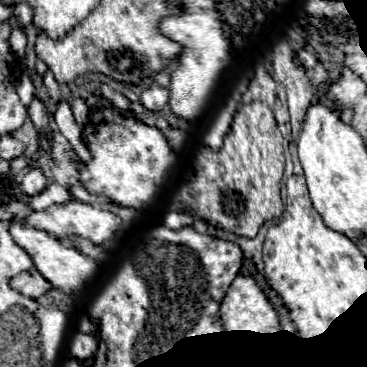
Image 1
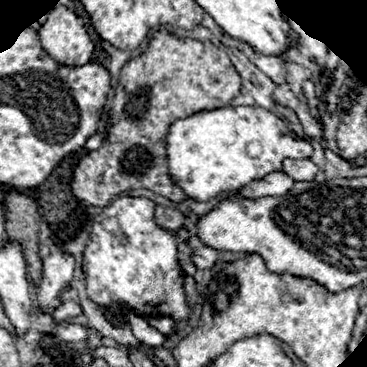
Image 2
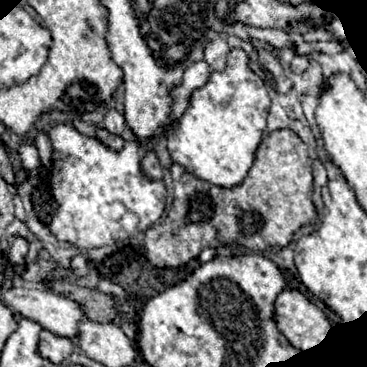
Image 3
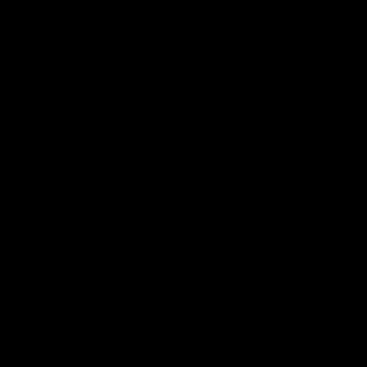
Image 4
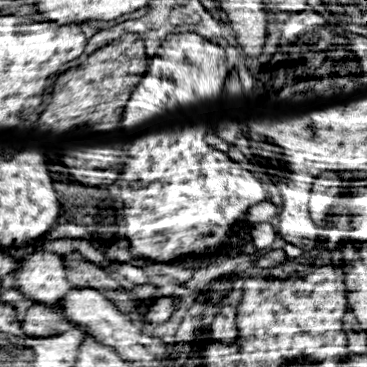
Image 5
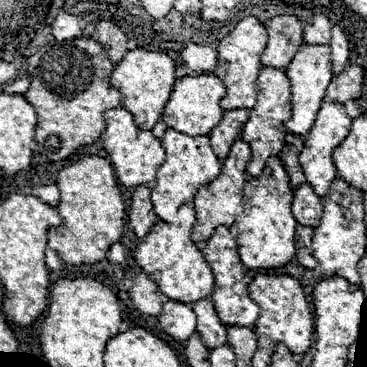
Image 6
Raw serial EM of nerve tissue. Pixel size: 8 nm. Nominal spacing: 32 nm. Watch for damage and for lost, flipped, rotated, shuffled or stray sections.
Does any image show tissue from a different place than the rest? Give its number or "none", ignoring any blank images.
6

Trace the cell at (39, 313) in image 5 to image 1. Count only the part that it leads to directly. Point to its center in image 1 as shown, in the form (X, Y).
(28, 283)

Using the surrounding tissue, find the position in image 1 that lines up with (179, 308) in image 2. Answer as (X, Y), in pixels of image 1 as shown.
(98, 96)

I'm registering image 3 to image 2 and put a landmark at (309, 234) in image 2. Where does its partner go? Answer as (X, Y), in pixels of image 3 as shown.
(153, 30)

